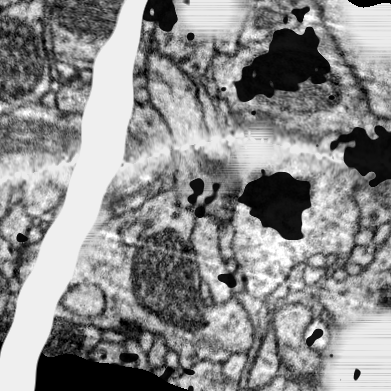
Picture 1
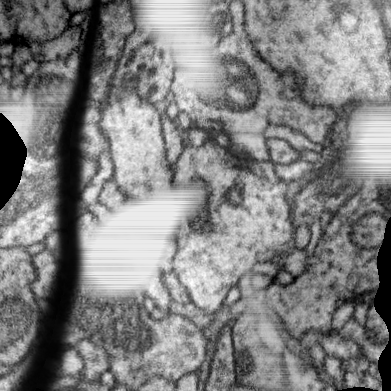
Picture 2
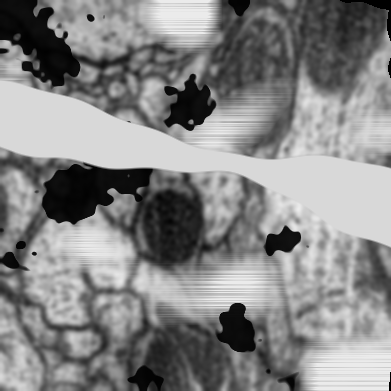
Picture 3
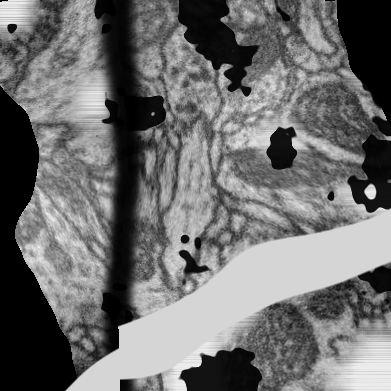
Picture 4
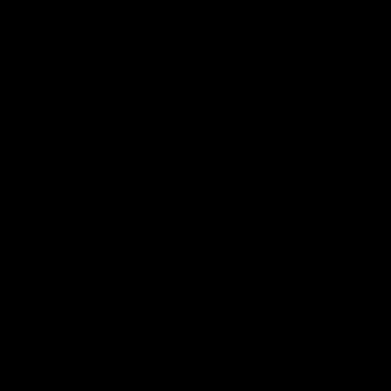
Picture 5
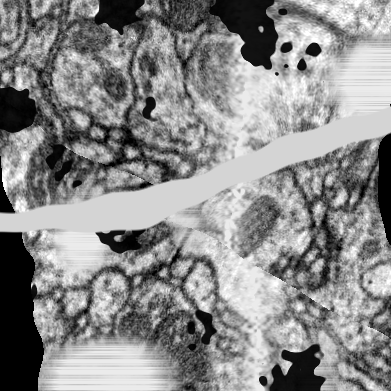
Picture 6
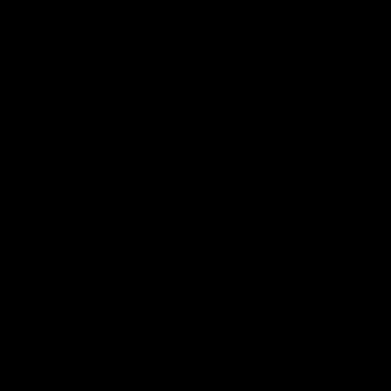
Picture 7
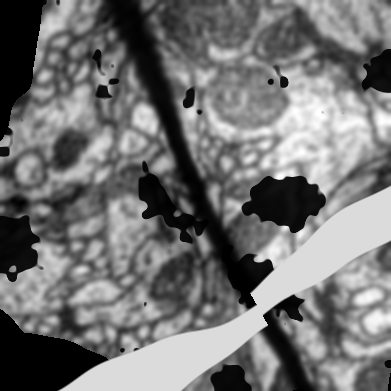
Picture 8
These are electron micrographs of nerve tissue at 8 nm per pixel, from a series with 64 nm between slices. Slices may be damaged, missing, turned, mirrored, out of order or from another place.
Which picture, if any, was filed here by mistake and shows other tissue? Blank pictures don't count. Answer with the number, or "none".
3

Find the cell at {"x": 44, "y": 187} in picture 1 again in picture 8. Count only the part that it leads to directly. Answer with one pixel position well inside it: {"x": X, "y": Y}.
{"x": 136, "y": 215}

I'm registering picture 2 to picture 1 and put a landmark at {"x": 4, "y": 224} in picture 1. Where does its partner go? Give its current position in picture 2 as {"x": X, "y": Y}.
{"x": 31, "y": 279}

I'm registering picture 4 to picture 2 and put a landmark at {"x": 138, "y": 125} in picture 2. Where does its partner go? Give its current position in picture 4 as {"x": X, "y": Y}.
{"x": 194, "y": 136}

